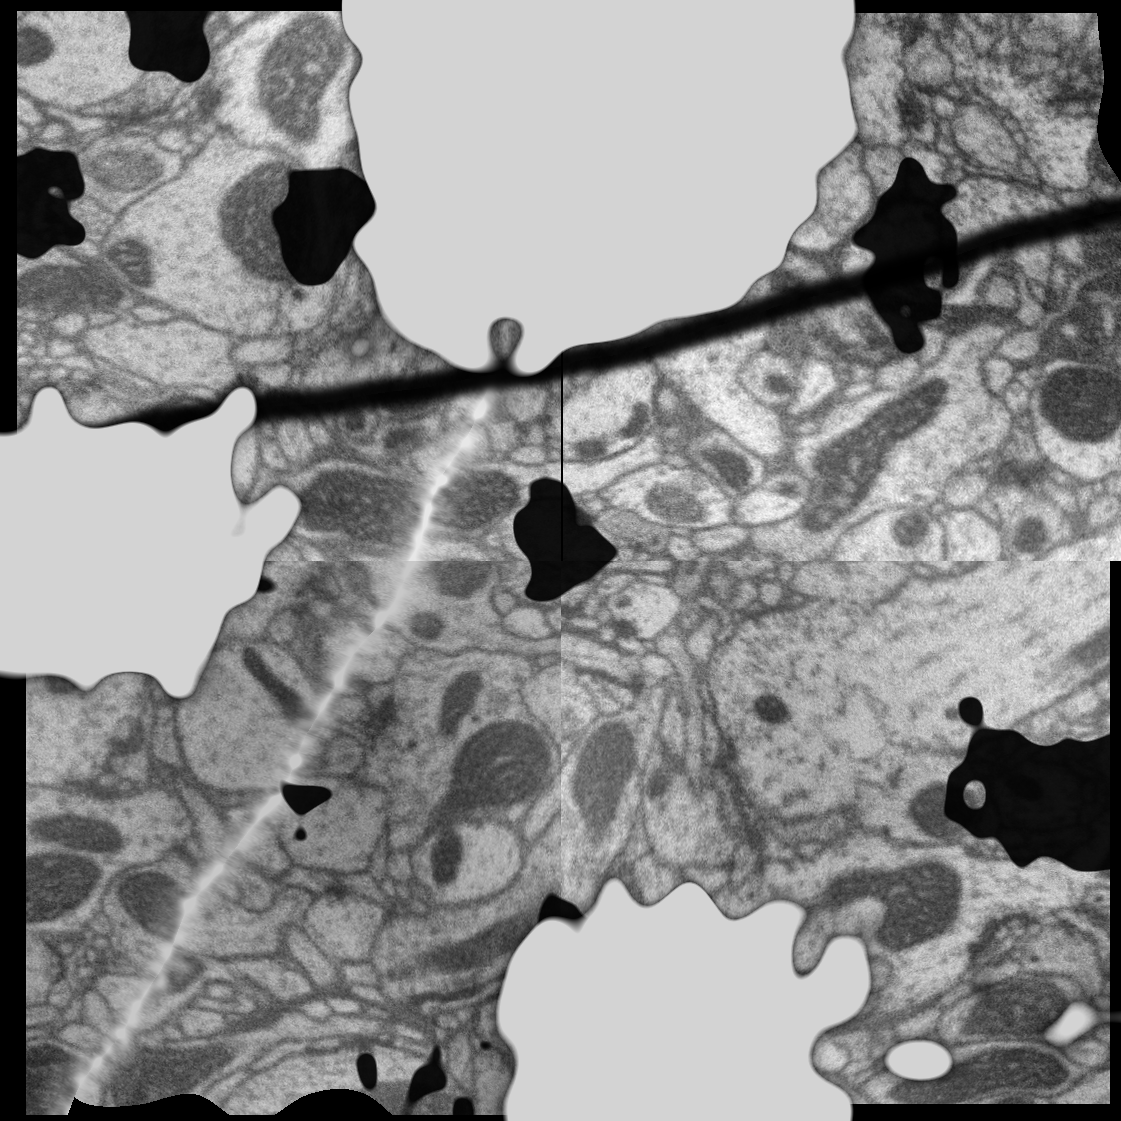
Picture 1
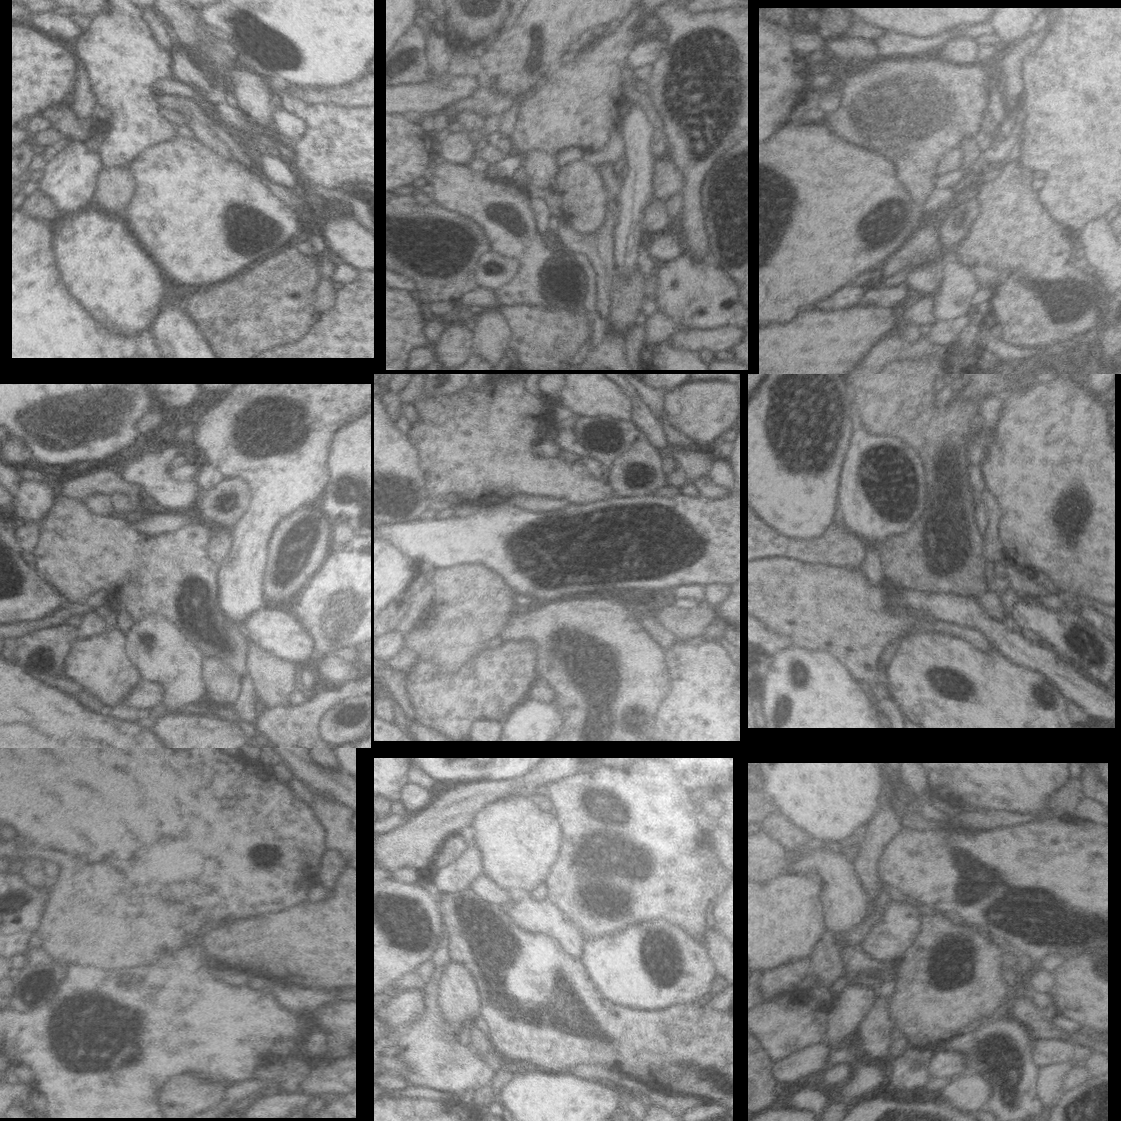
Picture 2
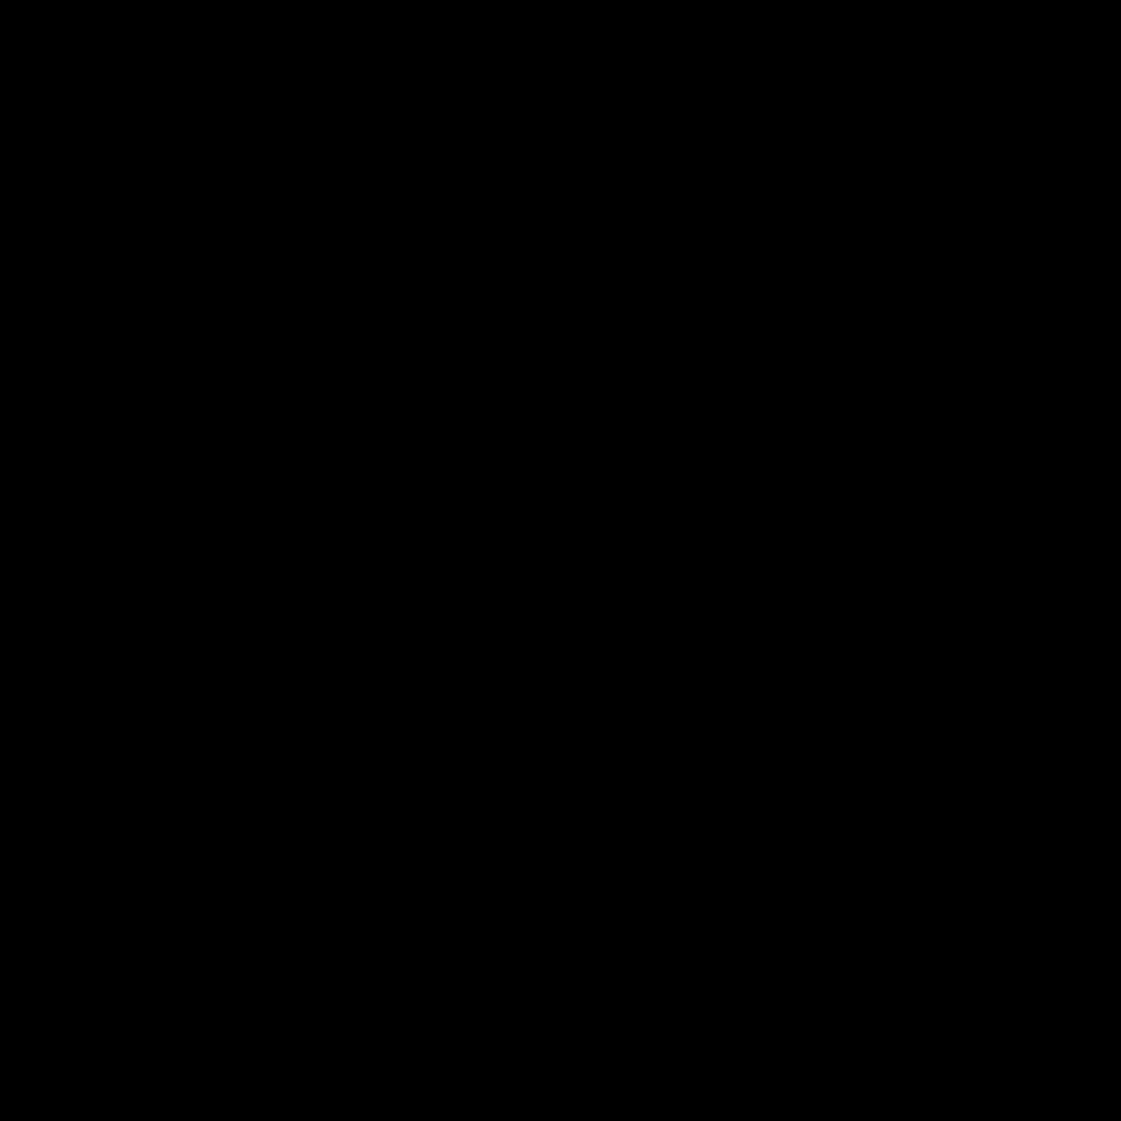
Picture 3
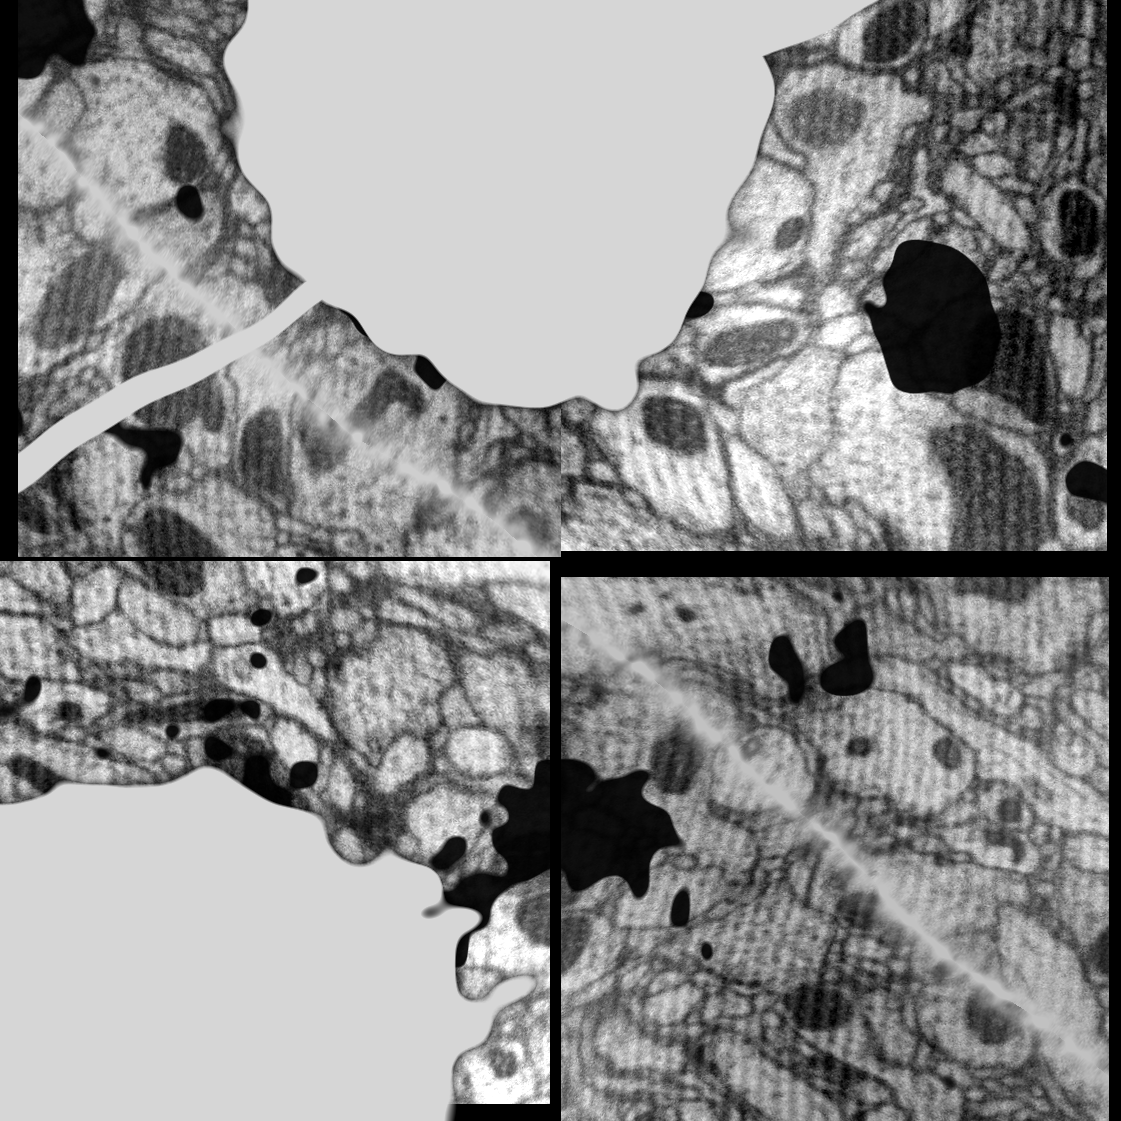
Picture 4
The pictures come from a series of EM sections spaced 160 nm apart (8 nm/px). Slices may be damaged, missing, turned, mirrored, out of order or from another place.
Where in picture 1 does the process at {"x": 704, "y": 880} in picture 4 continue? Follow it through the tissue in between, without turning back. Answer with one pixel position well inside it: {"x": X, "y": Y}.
{"x": 331, "y": 824}

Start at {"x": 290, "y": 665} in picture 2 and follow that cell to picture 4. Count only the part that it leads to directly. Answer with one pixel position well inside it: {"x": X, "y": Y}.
{"x": 151, "y": 614}

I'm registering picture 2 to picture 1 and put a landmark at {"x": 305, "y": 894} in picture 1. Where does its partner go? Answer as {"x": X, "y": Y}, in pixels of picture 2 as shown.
{"x": 818, "y": 999}

